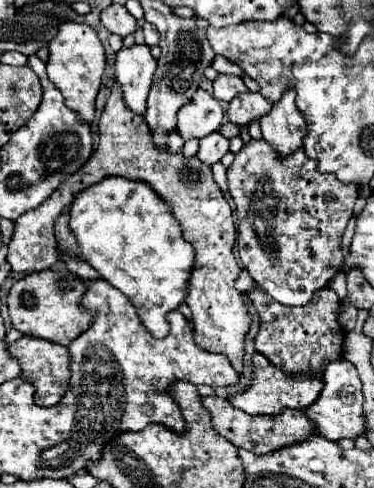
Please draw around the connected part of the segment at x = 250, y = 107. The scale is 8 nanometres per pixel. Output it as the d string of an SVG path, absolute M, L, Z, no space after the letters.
M242 93L236 95L228 105L228 117L232 123L244 127L252 119L262 117L264 111L270 109L270 101L262 93Z

